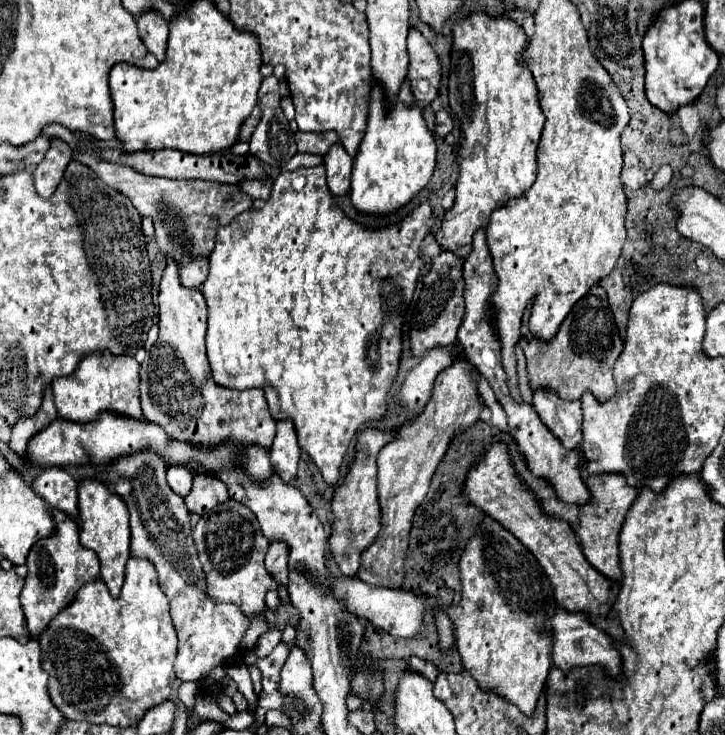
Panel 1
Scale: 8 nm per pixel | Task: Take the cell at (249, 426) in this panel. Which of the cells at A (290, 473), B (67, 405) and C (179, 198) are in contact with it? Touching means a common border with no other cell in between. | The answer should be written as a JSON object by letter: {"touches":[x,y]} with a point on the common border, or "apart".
{"A":{"touches":[275,433]},"B":{"touches":[139,392]},"C":{"touches":[173,260]}}

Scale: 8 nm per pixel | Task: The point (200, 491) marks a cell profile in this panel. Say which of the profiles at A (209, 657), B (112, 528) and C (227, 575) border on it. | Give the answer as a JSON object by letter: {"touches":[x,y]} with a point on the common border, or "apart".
{"A":{"touches":[186,506]},"B":"apart","C":{"touches":[214,506]}}

